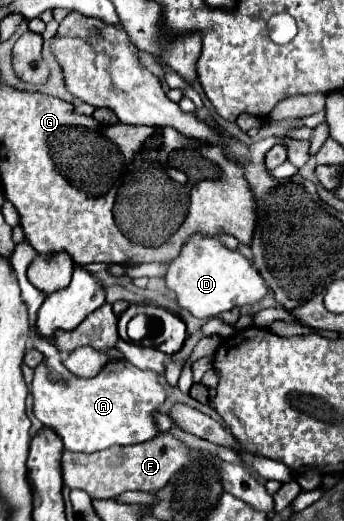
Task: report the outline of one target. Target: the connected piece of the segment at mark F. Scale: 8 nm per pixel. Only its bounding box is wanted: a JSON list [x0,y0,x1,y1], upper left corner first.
[62,432,190,498]

